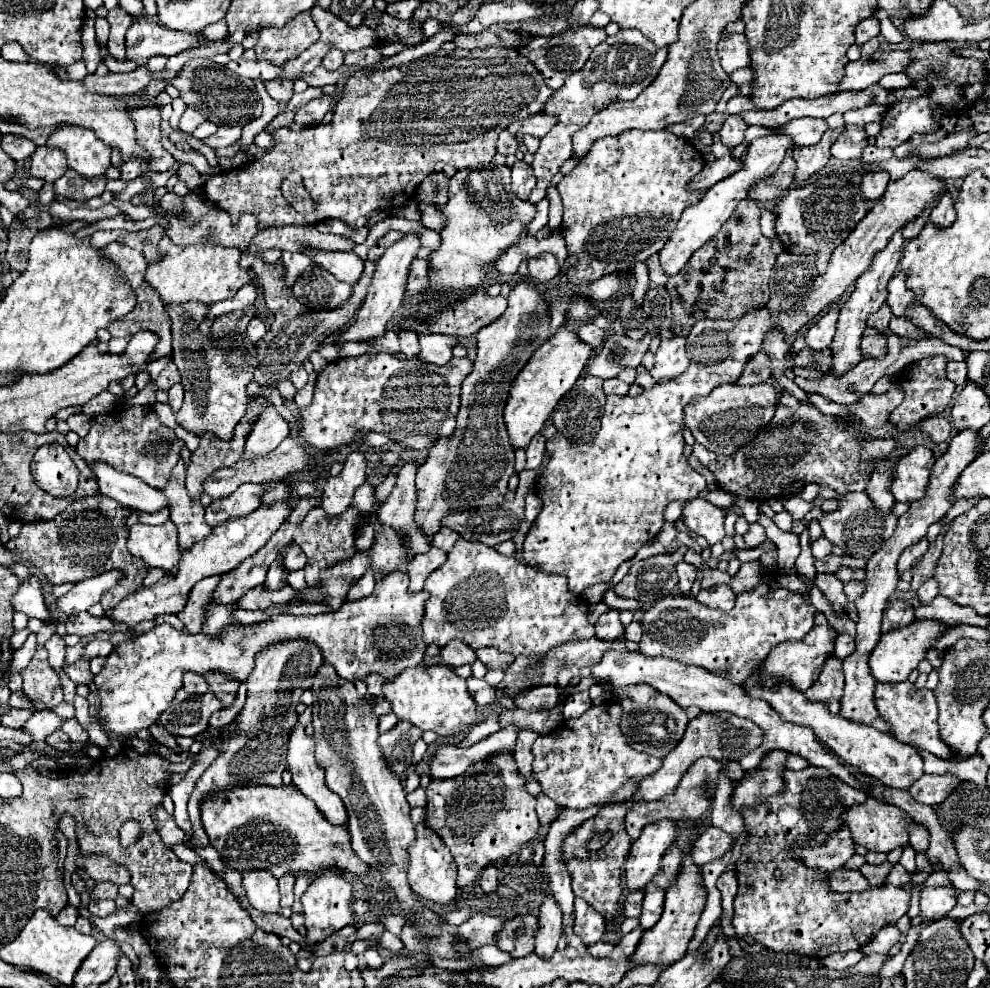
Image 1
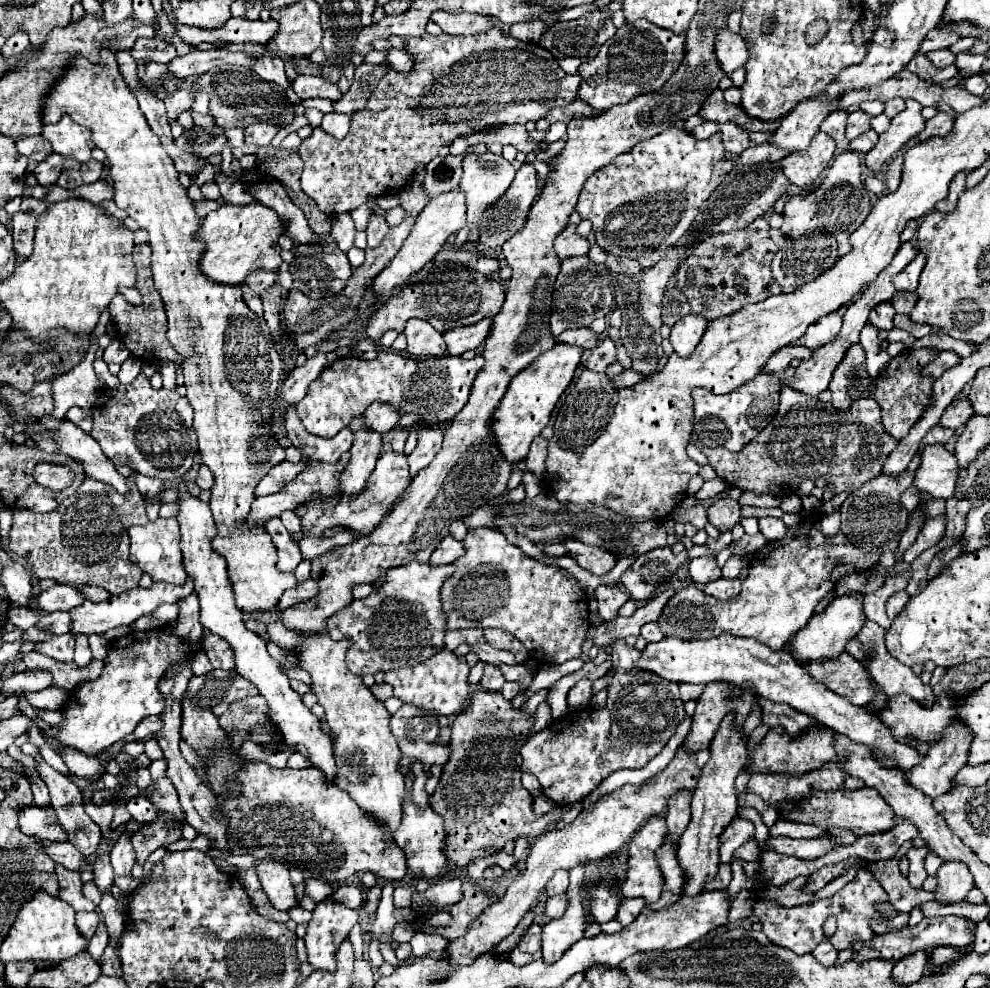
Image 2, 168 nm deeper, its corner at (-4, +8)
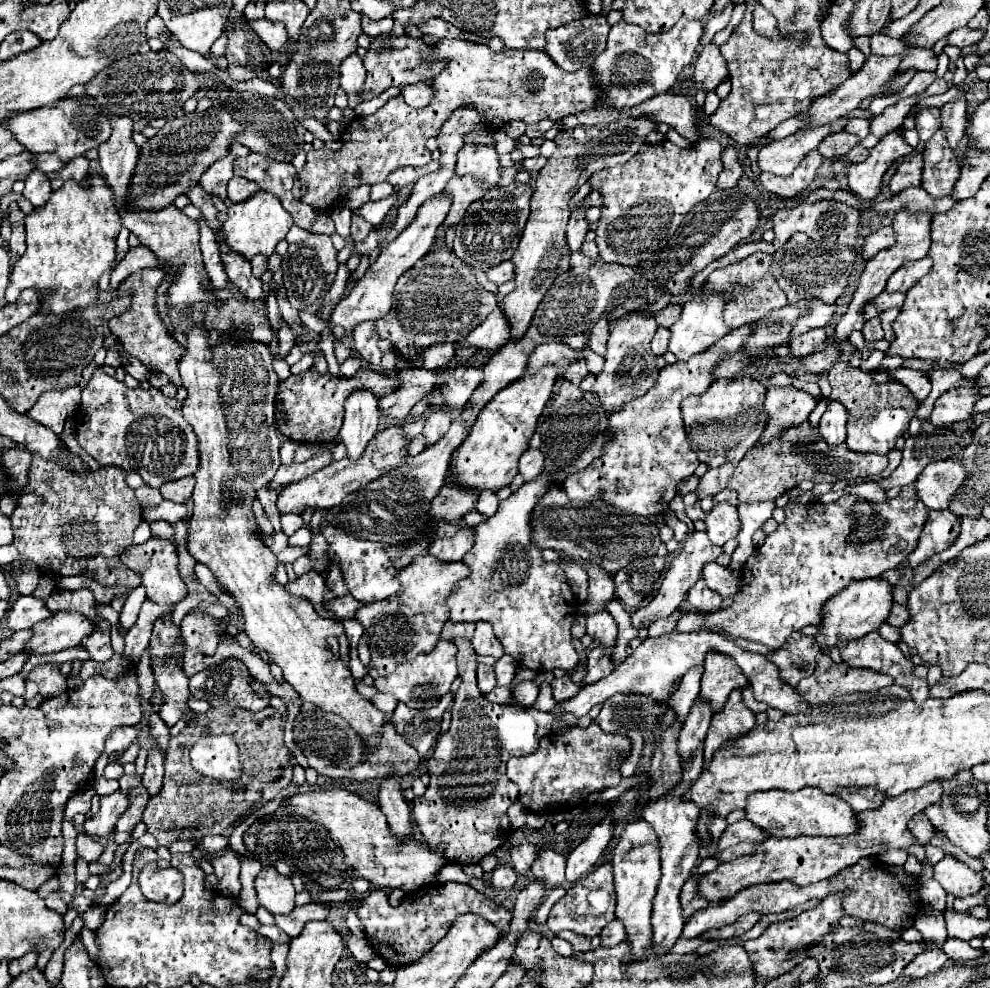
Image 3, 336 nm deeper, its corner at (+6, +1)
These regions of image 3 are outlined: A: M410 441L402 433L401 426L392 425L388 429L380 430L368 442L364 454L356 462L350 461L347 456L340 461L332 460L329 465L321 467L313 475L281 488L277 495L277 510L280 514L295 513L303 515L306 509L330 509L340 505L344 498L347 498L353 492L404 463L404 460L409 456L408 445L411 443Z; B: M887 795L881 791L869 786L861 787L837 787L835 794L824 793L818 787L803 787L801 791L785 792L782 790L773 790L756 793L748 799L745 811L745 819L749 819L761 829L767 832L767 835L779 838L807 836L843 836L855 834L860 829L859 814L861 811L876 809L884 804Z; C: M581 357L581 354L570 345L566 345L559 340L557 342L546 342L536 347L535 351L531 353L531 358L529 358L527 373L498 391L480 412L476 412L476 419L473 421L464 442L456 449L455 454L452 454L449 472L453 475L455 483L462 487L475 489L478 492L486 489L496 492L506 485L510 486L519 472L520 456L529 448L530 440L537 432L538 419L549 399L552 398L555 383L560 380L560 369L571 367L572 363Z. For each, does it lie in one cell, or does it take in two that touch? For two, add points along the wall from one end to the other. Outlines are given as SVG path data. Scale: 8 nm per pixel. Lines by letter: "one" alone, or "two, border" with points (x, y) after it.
A: one
B: two, border (835, 793), (841, 796), (858, 814)
C: two, border (560, 368), (552, 362), (544, 364), (533, 373), (527, 373)

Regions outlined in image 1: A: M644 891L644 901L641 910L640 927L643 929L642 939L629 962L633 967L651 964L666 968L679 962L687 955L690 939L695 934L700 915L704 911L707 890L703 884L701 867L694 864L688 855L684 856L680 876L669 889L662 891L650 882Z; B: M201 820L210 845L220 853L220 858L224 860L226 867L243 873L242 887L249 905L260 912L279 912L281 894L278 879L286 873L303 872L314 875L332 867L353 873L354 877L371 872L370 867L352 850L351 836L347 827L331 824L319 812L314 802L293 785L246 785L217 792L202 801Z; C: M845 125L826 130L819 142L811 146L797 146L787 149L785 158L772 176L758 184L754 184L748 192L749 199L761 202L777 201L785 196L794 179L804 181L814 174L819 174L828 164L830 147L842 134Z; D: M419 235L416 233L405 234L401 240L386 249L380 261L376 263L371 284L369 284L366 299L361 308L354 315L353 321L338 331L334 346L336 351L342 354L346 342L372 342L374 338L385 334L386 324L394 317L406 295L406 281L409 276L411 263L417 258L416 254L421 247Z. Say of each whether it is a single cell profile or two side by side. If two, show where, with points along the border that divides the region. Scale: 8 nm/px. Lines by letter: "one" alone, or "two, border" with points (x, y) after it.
A: two, border (665, 891), (661, 916), (651, 927), (643, 931)
B: two, border (243, 873), (249, 869), (266, 869), (277, 879)
C: two, border (794, 147), (790, 154), (794, 161), (795, 178)
D: one

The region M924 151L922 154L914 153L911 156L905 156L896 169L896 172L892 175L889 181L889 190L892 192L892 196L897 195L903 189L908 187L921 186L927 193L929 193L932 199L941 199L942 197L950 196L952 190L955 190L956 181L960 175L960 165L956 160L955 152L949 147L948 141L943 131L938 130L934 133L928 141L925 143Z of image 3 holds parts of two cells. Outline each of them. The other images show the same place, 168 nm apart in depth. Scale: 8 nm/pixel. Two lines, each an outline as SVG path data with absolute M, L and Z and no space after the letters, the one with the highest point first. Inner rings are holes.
M938 130L925 143L921 187L932 199L950 196L960 175L955 152L949 147L943 131Z
M914 153L914 155L905 156L903 160L889 181L889 190L892 192L892 196L908 187L922 185L923 155Z

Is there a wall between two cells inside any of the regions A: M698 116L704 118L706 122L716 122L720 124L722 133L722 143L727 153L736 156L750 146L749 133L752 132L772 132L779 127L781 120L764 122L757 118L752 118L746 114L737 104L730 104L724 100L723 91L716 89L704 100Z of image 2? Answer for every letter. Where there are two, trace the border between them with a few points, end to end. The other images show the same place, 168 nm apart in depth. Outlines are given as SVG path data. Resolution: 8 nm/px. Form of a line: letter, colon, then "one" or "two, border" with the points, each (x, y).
A: two, border (720, 125), (733, 120), (748, 133)

